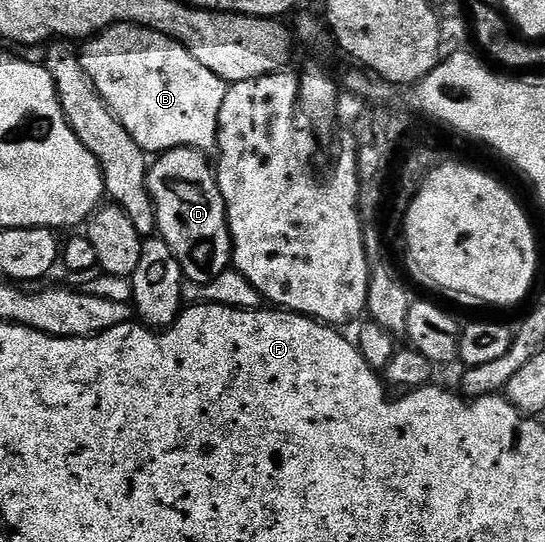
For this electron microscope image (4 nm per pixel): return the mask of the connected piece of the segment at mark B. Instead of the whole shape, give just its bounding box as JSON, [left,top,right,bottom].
[81,24,228,154]

